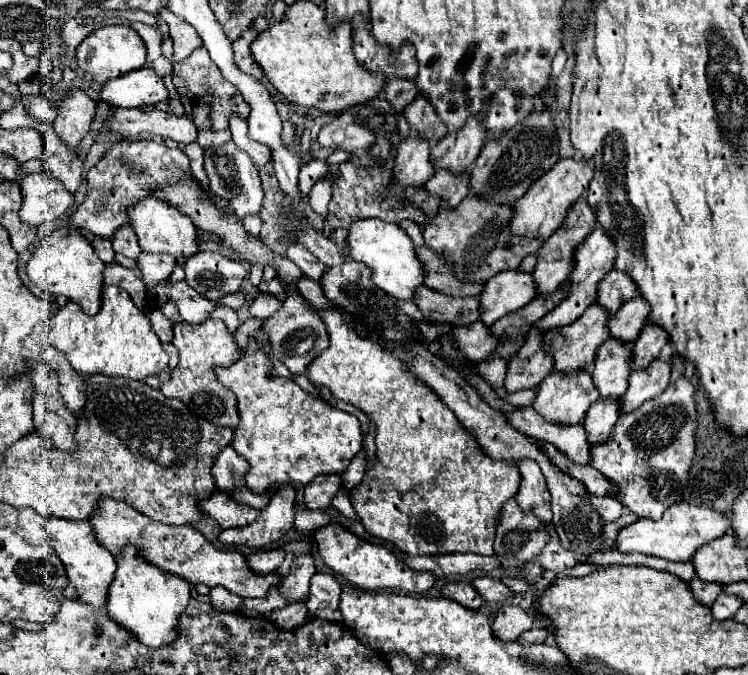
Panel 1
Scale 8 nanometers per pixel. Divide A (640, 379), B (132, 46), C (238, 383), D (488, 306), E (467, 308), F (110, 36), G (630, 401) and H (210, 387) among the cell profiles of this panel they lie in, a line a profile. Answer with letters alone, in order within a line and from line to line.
A G
B F
C
D
E
H

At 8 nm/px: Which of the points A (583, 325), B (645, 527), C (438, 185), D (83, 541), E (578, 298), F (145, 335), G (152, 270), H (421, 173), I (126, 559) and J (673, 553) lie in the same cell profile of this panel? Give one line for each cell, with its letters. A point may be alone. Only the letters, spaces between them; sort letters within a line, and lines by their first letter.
A
B J
C
D
E
F
G
H
I

